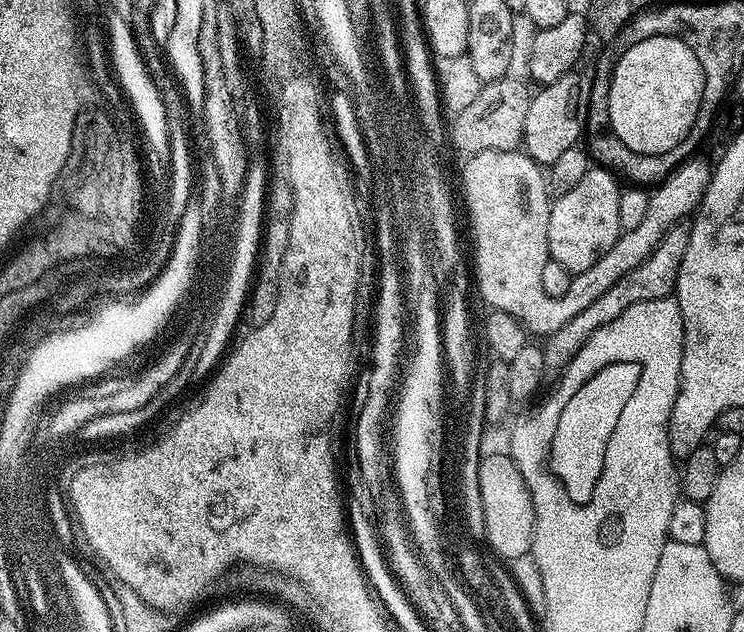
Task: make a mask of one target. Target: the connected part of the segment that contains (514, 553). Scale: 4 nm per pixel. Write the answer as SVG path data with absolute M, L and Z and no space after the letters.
M507 451L481 455L478 466L478 491L482 494L482 510L479 515L488 536L488 545L501 561L509 562L531 553L532 535L536 529L534 502L530 490L522 478L522 470Z

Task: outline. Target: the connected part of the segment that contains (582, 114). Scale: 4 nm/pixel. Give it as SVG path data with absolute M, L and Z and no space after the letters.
M577 66L567 72L558 82L543 85L533 95L530 110L526 112L526 130L524 131L523 151L527 152L537 164L550 166L558 162L559 156L566 150L581 143L580 135L584 132L584 123L590 111L590 94L594 79L593 69Z

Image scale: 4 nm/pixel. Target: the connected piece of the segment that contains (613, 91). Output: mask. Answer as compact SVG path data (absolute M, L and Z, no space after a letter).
M671 34L651 36L623 49L610 73L606 111L610 132L629 153L661 156L690 134L700 113L704 93L702 66L686 42Z

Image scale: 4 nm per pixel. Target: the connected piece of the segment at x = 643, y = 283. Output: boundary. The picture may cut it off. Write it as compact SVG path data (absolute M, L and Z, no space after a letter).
M687 227L671 228L662 238L661 244L650 253L640 266L635 266L634 270L630 270L628 274L618 279L618 282L610 287L610 290L595 299L590 306L584 306L582 314L574 314L574 318L570 318L570 322L566 322L566 326L562 326L560 330L547 337L542 344L545 369L563 370L567 368L569 362L578 354L578 350L582 350L582 346L590 338L590 334L594 334L594 330L614 322L614 318L618 318L618 314L622 314L622 310L626 310L638 302L650 302L658 298L672 296L676 291L678 270L682 266L682 258L686 258L688 234Z

